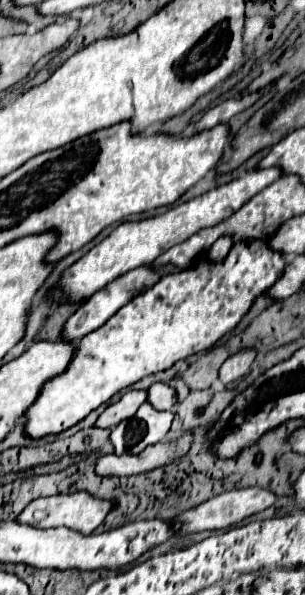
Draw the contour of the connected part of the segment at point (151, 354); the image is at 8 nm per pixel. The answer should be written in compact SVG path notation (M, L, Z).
M246 241L236 243L228 257L220 263L202 261L200 257L194 261L190 269L166 275L146 293L134 297L122 309L118 309L100 329L96 329L96 333L88 333L88 337L76 343L76 353L68 369L58 377L52 377L52 381L46 381L36 401L28 407L24 423L26 437L42 439L46 435L56 435L64 429L70 429L72 425L82 421L90 411L106 403L114 393L134 385L146 375L172 367L176 361L186 359L188 355L210 349L220 337L224 337L238 325L238 321L250 309L254 297L262 295L278 281L278 277L284 271L284 265L284 257L272 251L266 241Z

